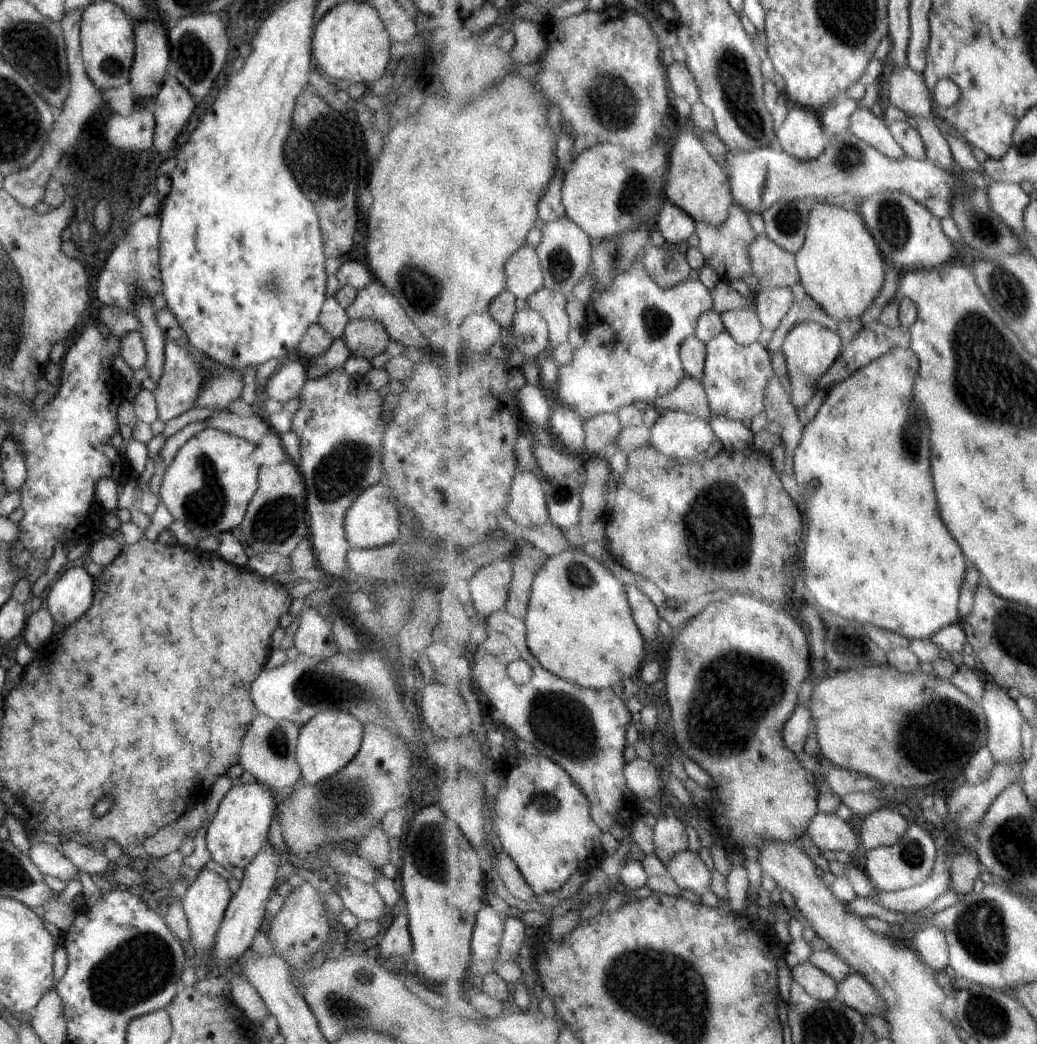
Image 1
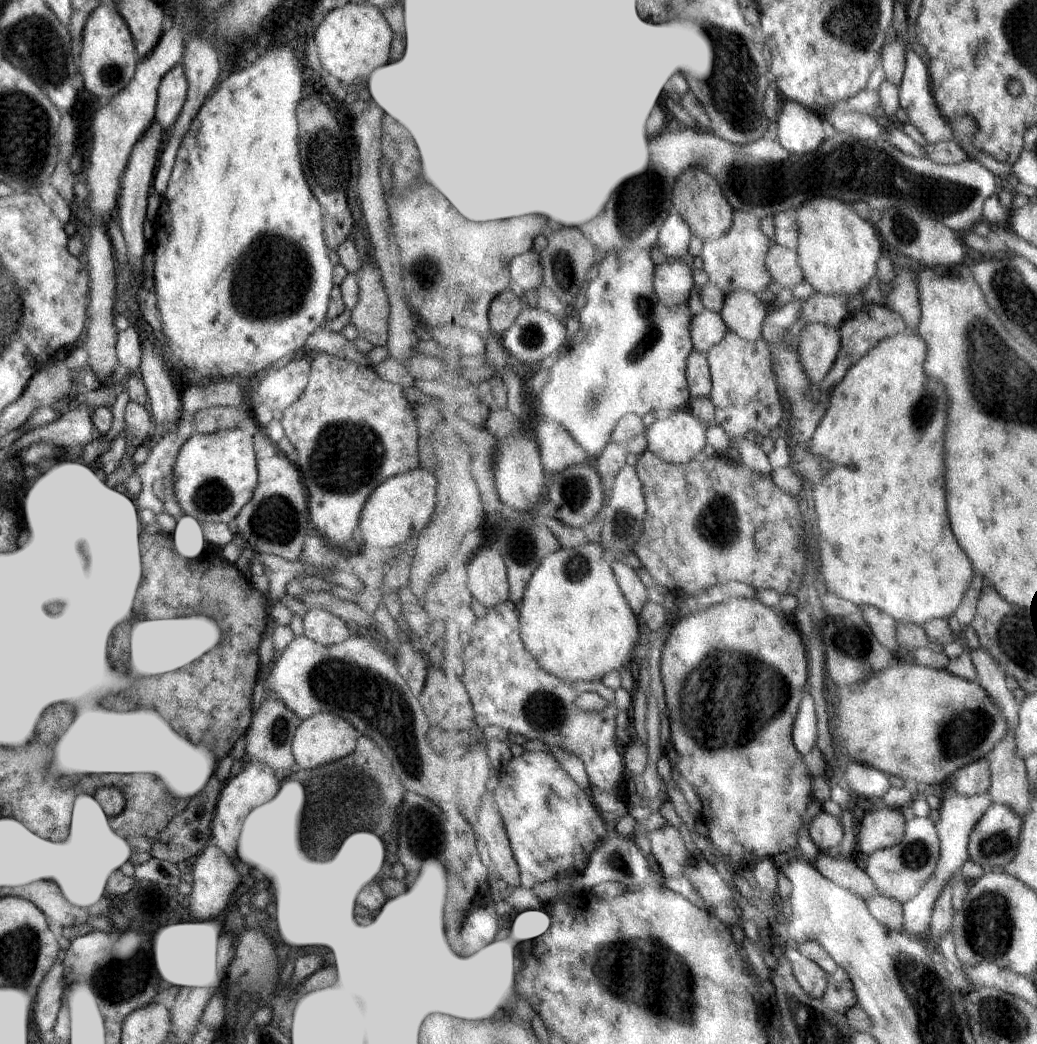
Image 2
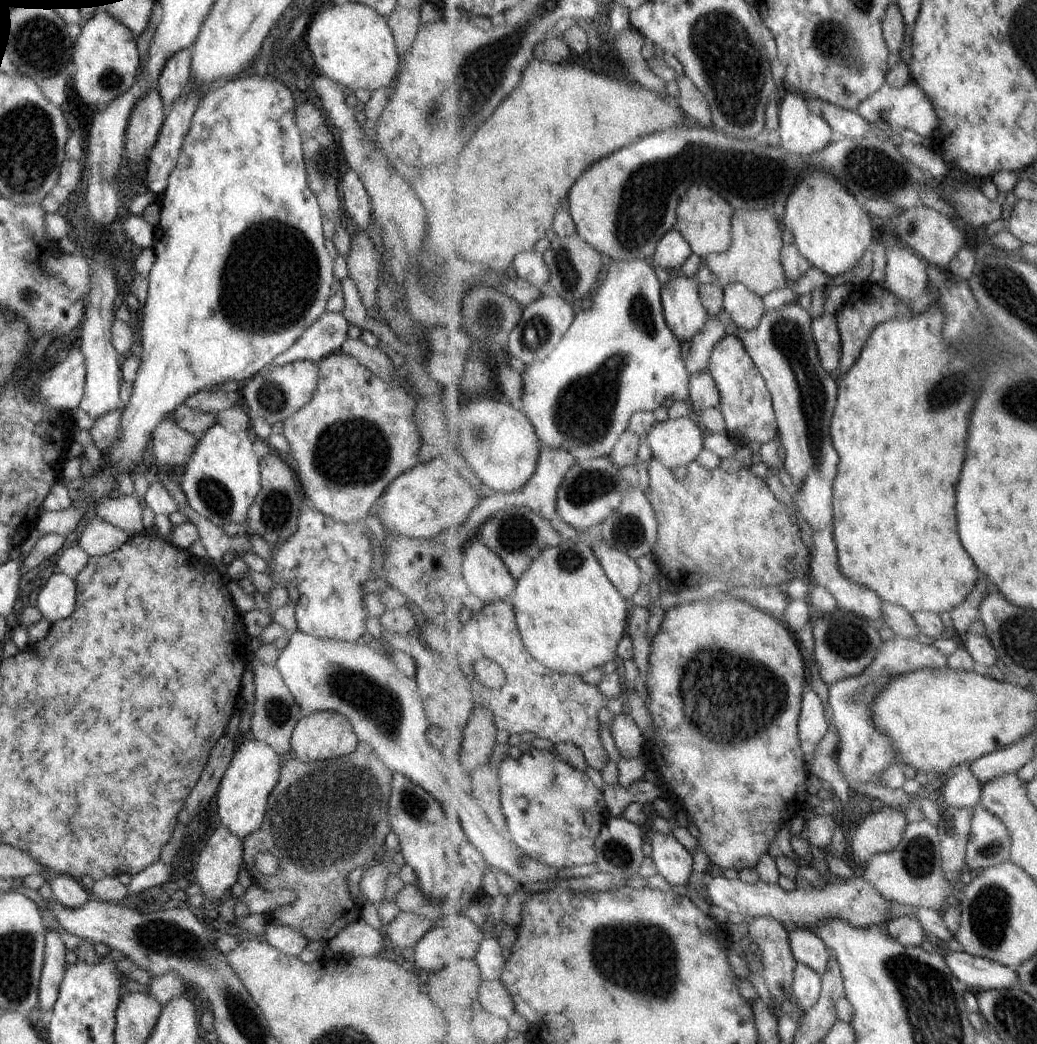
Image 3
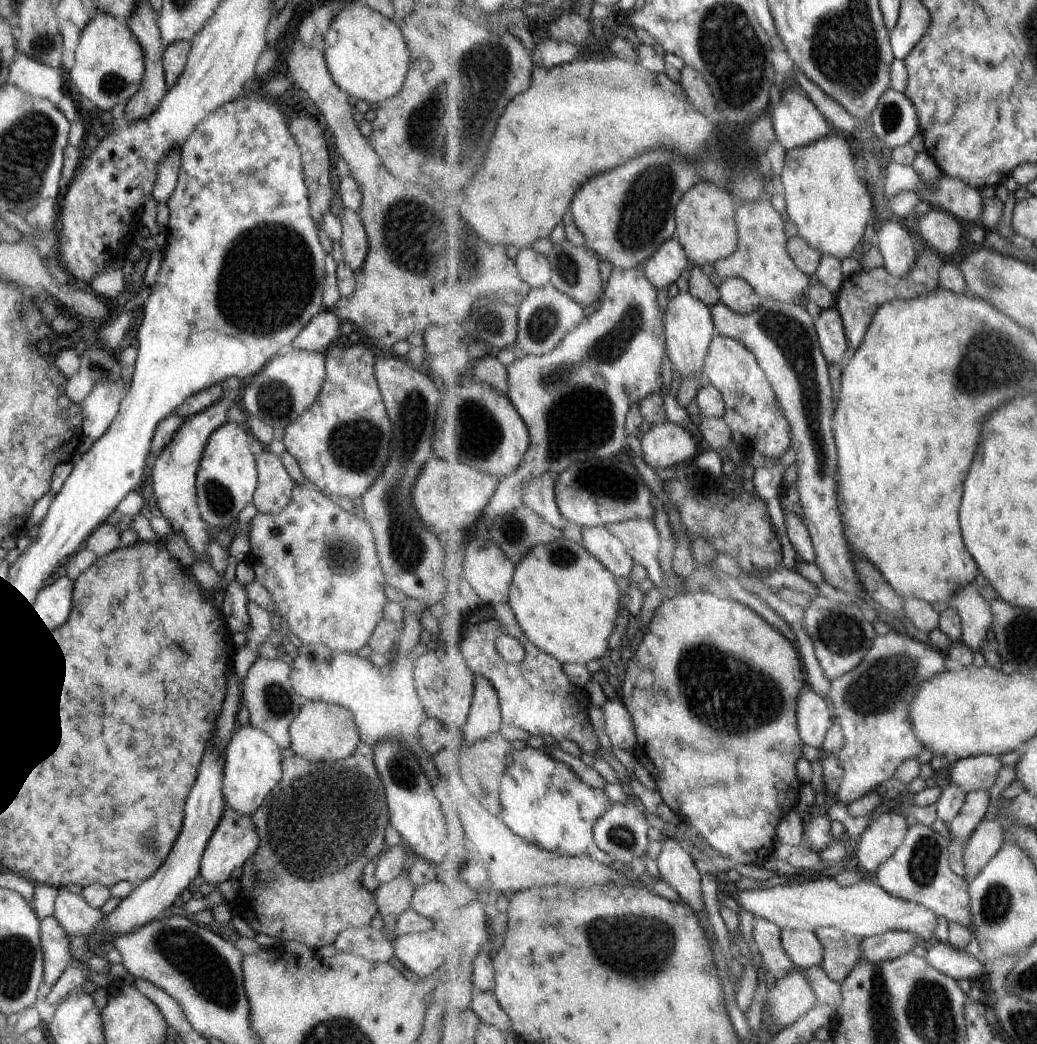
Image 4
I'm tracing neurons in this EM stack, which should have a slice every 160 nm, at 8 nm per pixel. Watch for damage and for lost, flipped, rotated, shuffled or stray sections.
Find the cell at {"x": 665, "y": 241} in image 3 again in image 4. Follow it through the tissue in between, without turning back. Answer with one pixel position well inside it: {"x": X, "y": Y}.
{"x": 665, "y": 268}

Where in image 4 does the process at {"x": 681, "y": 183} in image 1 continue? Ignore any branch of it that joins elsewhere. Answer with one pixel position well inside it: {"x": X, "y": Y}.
{"x": 707, "y": 222}

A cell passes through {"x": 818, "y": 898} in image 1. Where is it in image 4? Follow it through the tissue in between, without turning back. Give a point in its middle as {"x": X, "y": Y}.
{"x": 901, "y": 1032}

